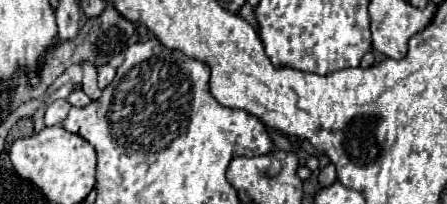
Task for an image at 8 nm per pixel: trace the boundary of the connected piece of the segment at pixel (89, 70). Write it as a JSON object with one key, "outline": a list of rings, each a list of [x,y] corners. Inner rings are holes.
{"outline":[[[85,61],[85,65],[81,65],[83,69],[83,91],[91,97],[91,99],[99,99],[101,95],[101,89],[97,87],[97,67],[95,65],[89,65],[89,61]]]}

